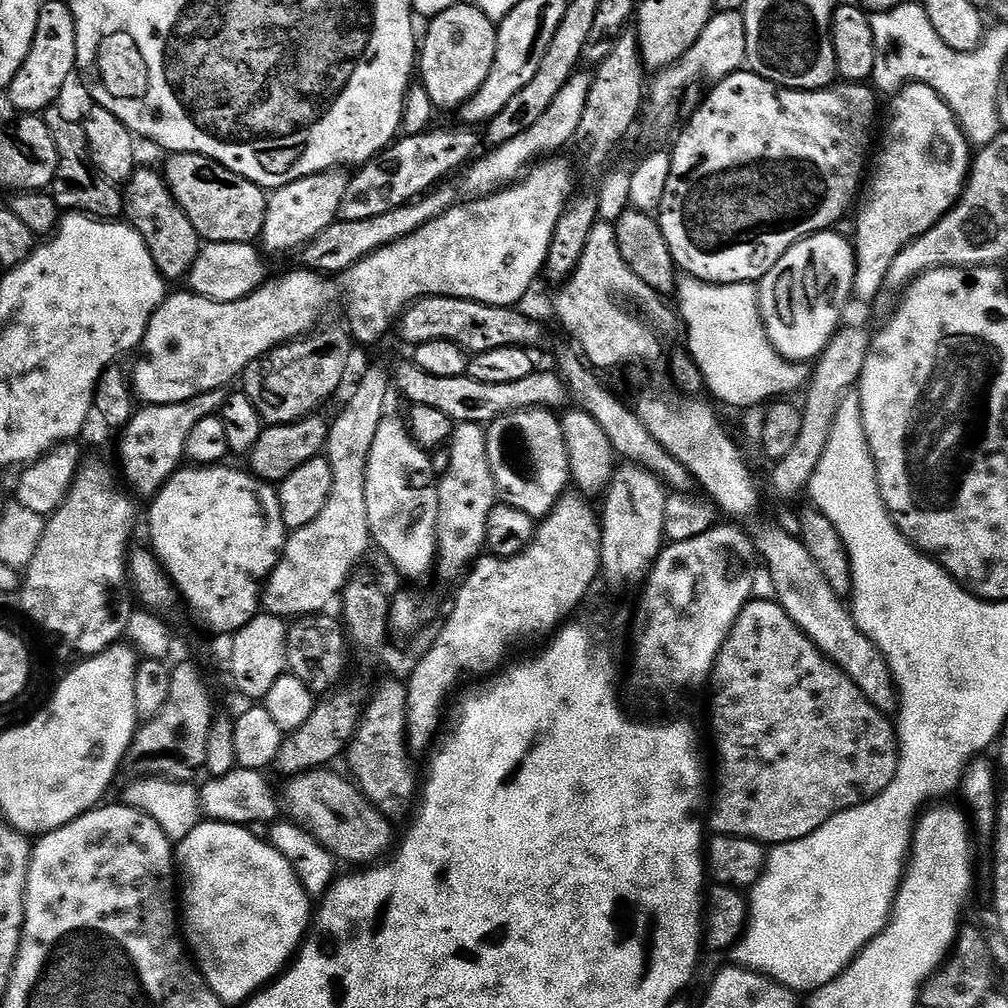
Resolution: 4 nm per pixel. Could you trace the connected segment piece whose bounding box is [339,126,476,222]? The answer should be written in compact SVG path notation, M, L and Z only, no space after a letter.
M468 126L459 127L440 128L437 132L427 130L418 136L405 135L385 148L380 155L372 157L357 171L360 173L356 177L353 175L349 179L346 194L342 194L339 219L346 222L362 222L366 218L378 218L382 214L390 214L390 210L401 208L403 204L410 204L413 200L419 200L421 196L431 192L447 177L444 176L447 172L454 171L456 167L459 169L461 166L467 165L473 155L471 152L476 148L476 136L472 133L475 131Z

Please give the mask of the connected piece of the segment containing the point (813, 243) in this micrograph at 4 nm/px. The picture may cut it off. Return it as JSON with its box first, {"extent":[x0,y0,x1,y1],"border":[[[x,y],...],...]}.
{"extent":[759,232,856,360],"border":[[[816,232],[790,246],[763,278],[759,289],[763,320],[772,344],[787,360],[817,359],[841,327],[844,308],[852,298],[856,254],[855,247],[838,233]]]}

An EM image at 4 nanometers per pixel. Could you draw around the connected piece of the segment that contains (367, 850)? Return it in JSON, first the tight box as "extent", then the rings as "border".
{"extent":[282,766,394,866],"border":[[[328,766],[316,768],[293,775],[287,781],[289,784],[284,788],[284,796],[282,792],[282,800],[287,811],[288,808],[292,811],[291,819],[307,829],[337,861],[356,864],[352,866],[366,866],[387,857],[394,848],[391,822],[347,775],[339,776],[332,770]]]}

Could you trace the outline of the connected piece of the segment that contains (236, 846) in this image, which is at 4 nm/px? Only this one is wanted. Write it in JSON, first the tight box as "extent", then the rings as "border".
{"extent":[174,822,314,1006],"border":[[[200,822],[196,828],[190,830],[190,834],[178,844],[174,856],[178,861],[178,872],[182,877],[182,935],[198,965],[198,971],[204,977],[204,982],[208,989],[223,1002],[225,1006],[232,1004],[243,1005],[245,1001],[256,995],[261,988],[272,983],[277,976],[283,973],[290,961],[300,950],[300,945],[304,943],[310,932],[310,921],[314,916],[313,905],[308,905],[308,892],[305,885],[300,880],[290,861],[281,854],[267,839],[259,840],[255,836],[253,829],[239,824],[222,824],[219,822]]]}

